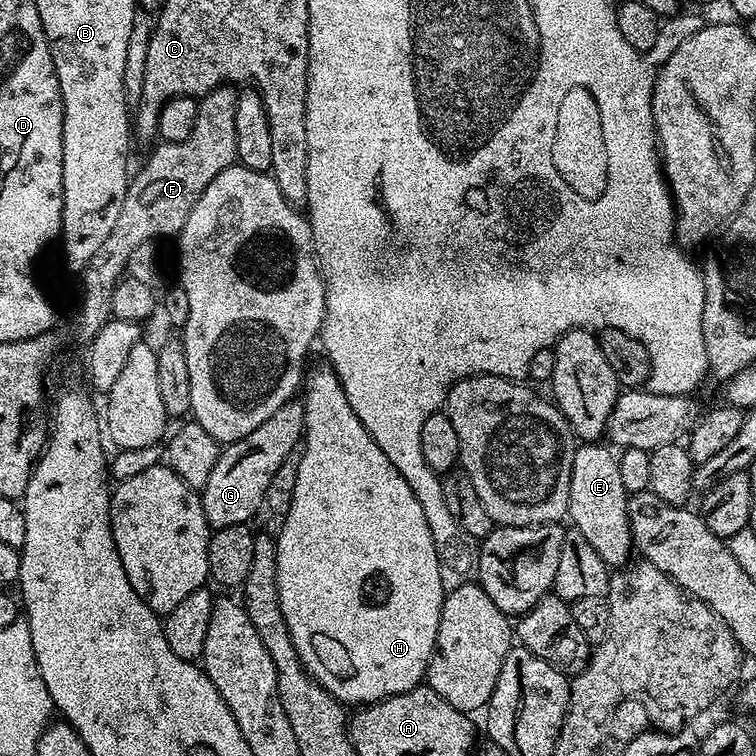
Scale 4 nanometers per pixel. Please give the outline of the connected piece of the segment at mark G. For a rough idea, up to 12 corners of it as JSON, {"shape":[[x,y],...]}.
{"shape":[[278,406],[221,451],[200,492],[209,529],[247,525],[304,435]]}

